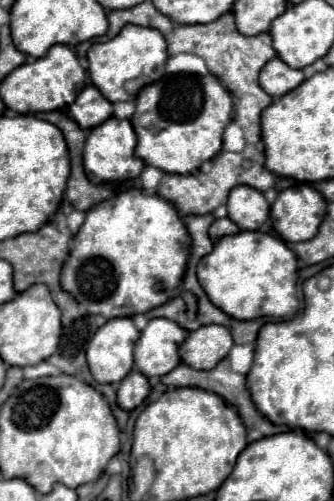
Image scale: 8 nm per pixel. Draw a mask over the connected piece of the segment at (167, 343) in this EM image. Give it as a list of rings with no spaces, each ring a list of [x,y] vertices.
[[[151,319],[135,343],[135,367],[147,377],[161,377],[179,363],[179,345],[187,331],[169,319]]]

